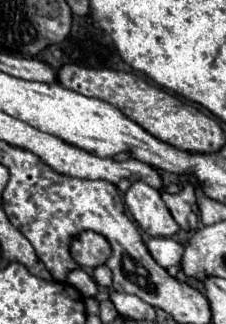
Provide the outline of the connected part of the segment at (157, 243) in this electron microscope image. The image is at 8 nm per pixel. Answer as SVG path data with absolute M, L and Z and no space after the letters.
M151 237L147 241L147 249L151 253L151 257L161 265L161 267L171 267L177 265L177 261L181 261L181 249L183 245L177 243L175 239L169 237Z

